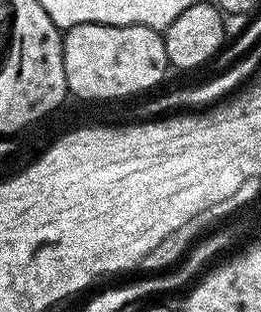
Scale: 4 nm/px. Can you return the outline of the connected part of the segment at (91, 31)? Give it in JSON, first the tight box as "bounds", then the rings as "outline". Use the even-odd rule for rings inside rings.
{"bounds":[63,21,169,99],"outline":[[[85,21],[76,27],[68,27],[63,35],[63,60],[68,92],[79,99],[123,99],[126,95],[139,95],[157,86],[169,72],[162,34],[145,25],[118,27],[106,21]]]}

